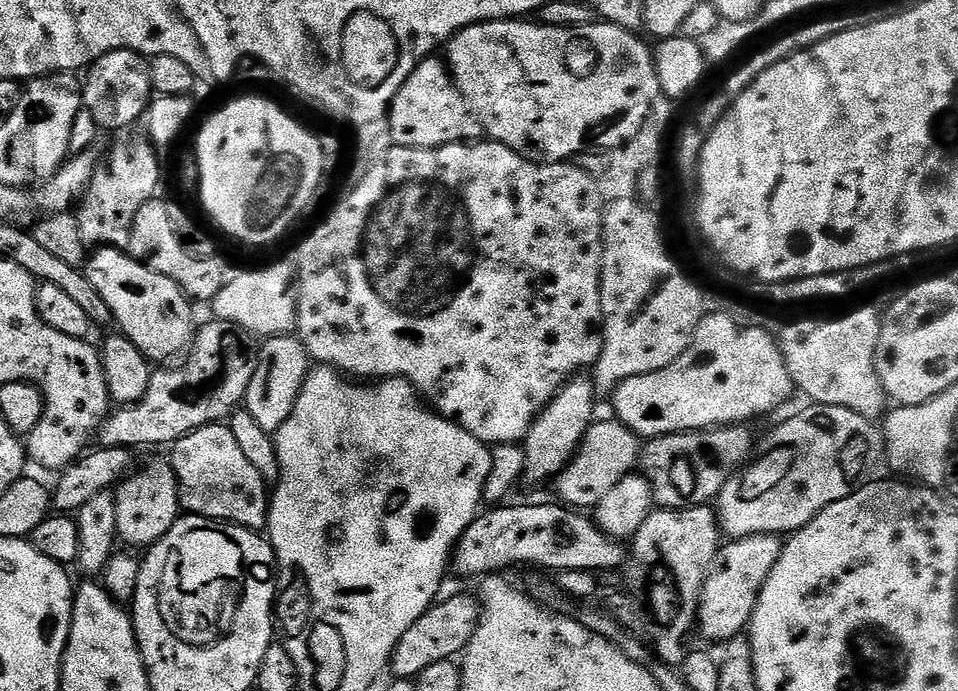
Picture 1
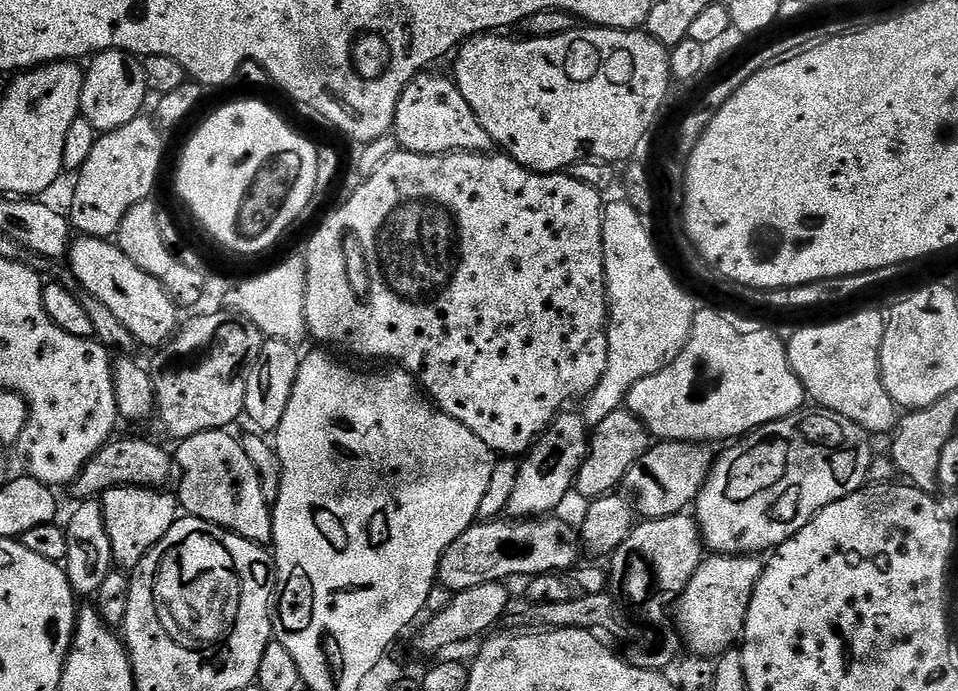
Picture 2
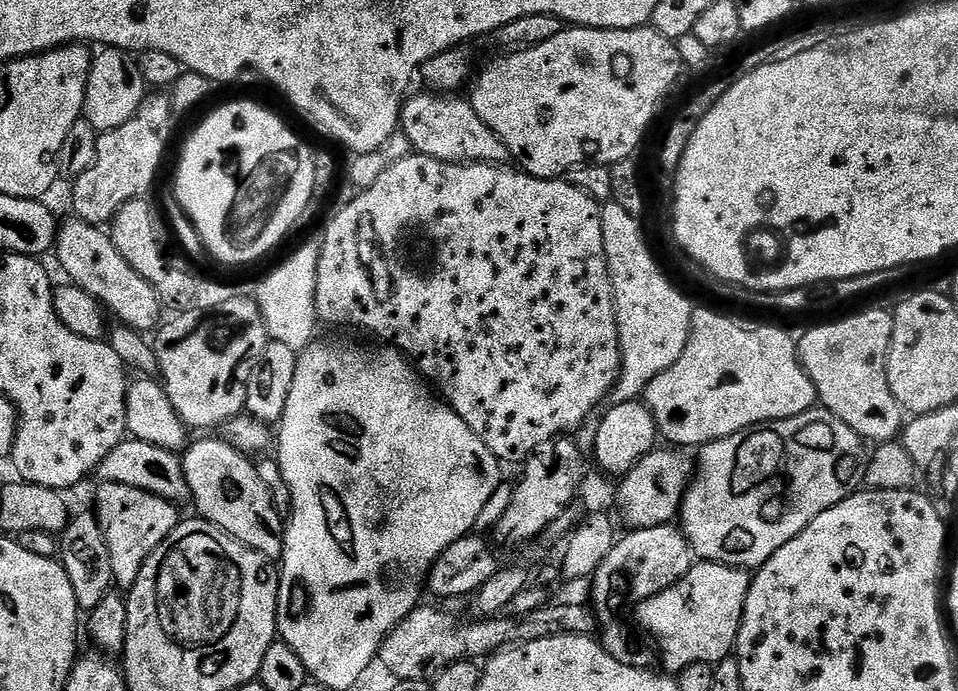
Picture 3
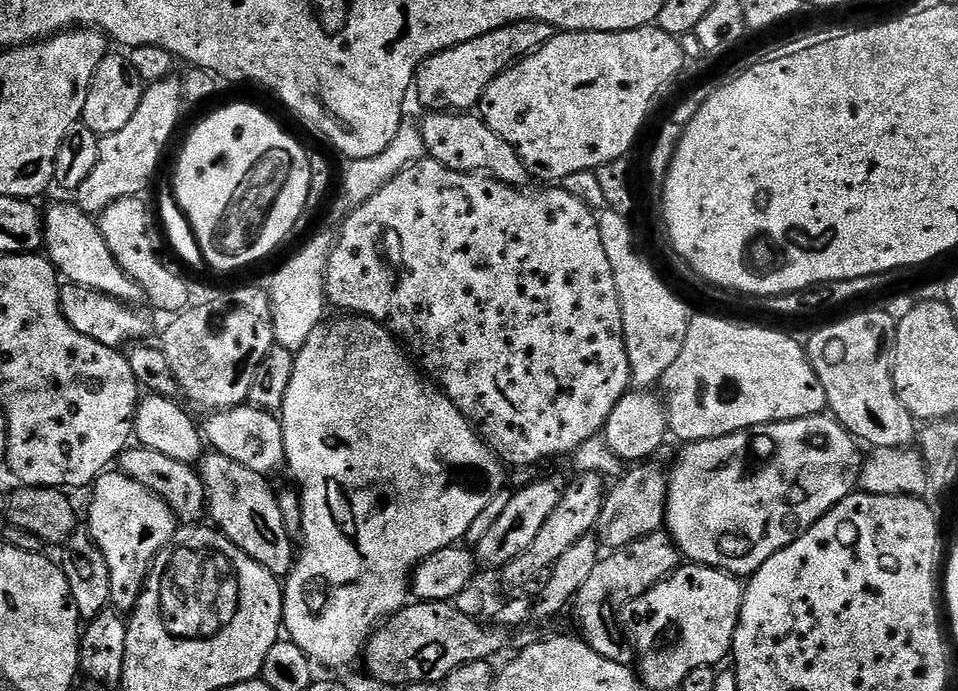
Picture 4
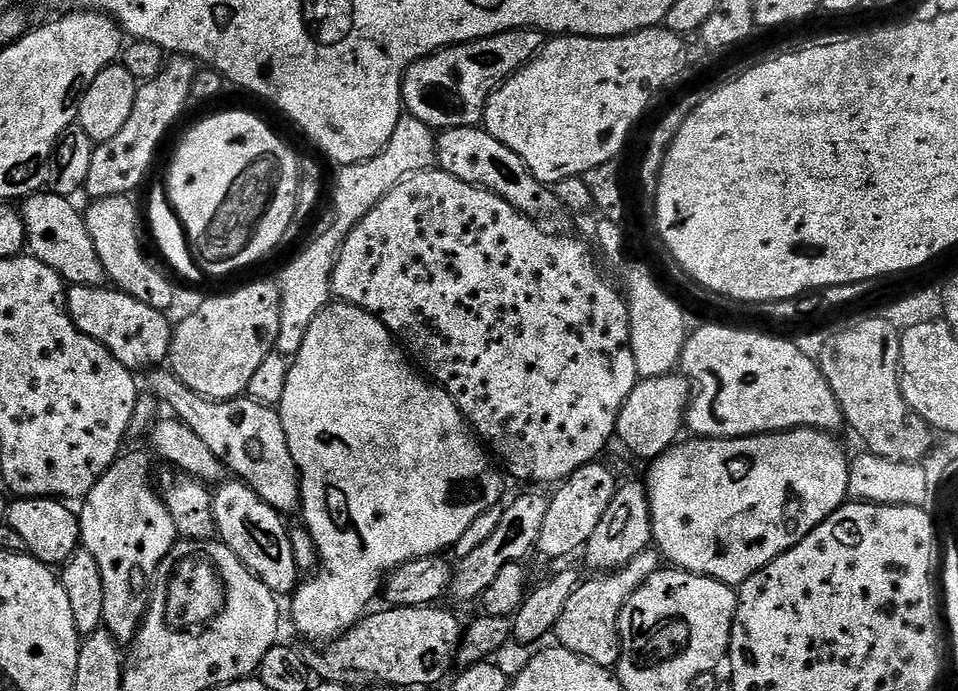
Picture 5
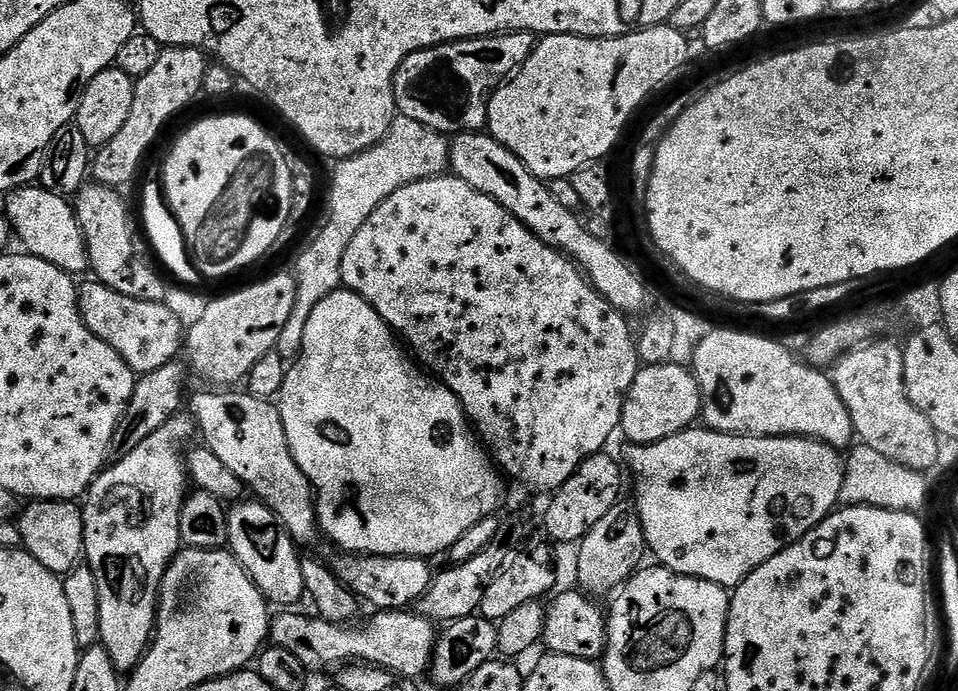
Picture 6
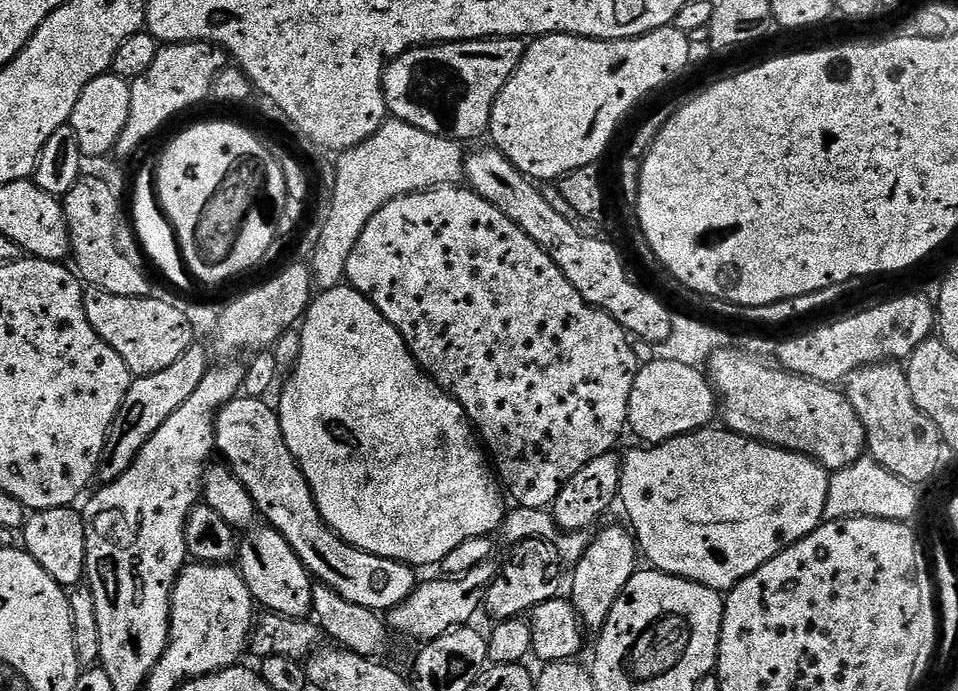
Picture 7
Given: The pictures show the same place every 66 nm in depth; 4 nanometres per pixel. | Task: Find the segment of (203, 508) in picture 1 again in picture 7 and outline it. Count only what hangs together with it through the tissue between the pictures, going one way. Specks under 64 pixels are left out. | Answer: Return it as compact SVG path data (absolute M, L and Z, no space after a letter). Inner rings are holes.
M271 526L256 527L249 527L238 544L238 571L244 577L253 601L269 612L277 612L295 620L305 619L313 611L313 577L278 529Z

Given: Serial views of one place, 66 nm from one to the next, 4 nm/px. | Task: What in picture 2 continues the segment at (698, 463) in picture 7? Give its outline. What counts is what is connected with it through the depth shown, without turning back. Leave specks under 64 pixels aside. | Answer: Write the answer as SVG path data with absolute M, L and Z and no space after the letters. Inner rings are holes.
M819 406L811 410L813 412L801 410L792 416L763 424L725 447L728 449L715 457L712 473L708 475L704 489L696 495L694 505L694 519L700 526L700 535L713 553L750 556L775 550L798 534L798 530L805 528L823 508L837 504L842 498L865 487L874 459L873 437L842 414L834 414Z

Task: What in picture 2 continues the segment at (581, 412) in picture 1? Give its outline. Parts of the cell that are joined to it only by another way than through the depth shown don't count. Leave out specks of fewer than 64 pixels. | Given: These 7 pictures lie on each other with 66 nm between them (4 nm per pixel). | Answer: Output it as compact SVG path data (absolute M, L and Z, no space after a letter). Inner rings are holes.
M565 410L552 419L539 441L528 449L519 461L520 469L514 482L514 494L510 494L507 515L512 518L544 518L573 491L576 474L588 457L590 430L584 425L579 411Z

